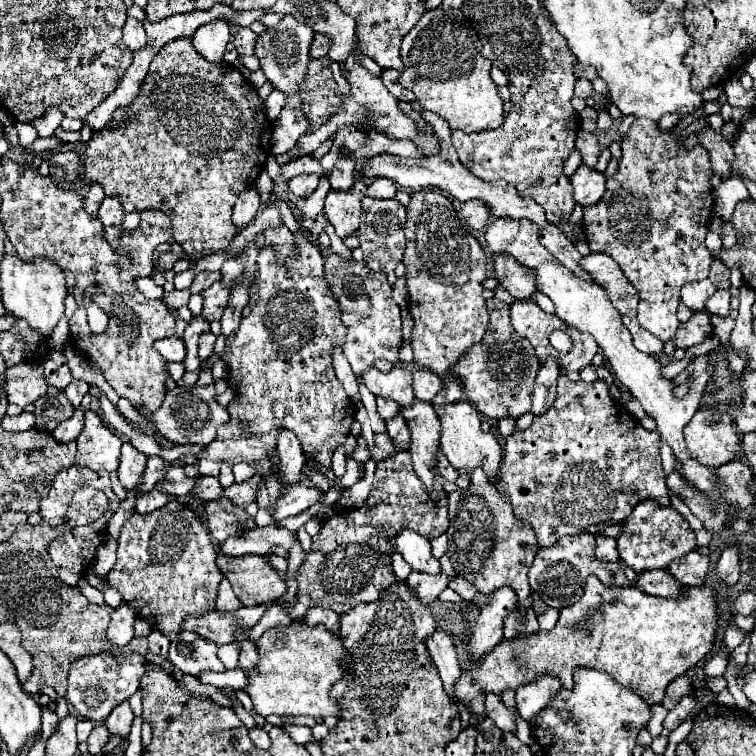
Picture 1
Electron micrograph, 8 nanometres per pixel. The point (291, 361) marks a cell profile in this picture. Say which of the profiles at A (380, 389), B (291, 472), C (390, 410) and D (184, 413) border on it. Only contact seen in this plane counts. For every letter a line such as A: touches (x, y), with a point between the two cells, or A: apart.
A: apart
B: touches (295, 435)
C: apart
D: touches (220, 427)

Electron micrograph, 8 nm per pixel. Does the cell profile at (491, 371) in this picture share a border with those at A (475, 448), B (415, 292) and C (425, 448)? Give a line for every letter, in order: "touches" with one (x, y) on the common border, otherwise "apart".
A: touches (473, 407)
B: touches (469, 348)
C: apart

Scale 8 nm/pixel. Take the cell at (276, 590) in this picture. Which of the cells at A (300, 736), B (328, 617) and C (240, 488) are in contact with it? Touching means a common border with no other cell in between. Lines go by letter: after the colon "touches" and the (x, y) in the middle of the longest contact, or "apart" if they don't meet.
A: apart
B: apart
C: apart

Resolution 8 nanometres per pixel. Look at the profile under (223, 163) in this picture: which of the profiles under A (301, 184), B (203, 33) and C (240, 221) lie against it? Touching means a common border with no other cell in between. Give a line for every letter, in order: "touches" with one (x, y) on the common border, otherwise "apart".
A: apart
B: touches (202, 55)
C: touches (233, 206)

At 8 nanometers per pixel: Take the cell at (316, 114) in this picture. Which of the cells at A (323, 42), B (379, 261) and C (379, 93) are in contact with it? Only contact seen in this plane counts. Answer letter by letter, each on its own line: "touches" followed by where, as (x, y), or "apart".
A: touches (318, 57)
B: apart
C: touches (331, 116)

